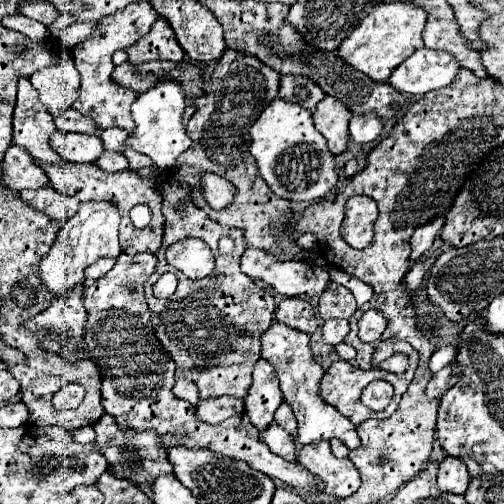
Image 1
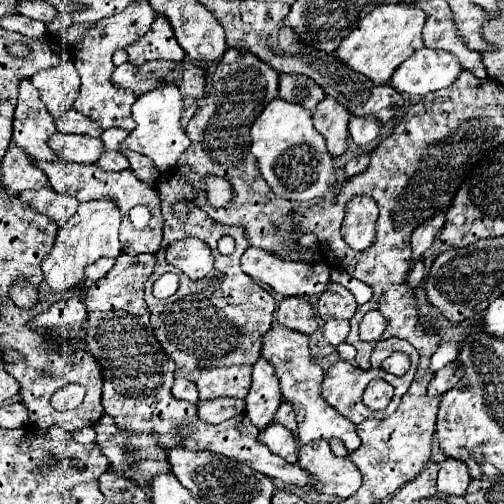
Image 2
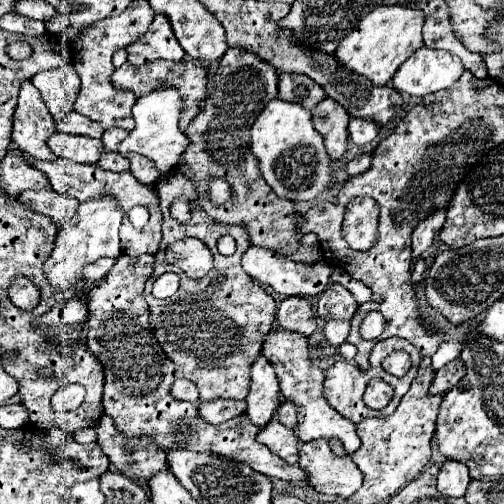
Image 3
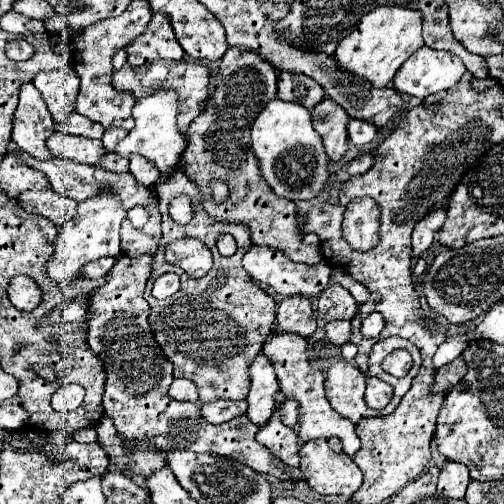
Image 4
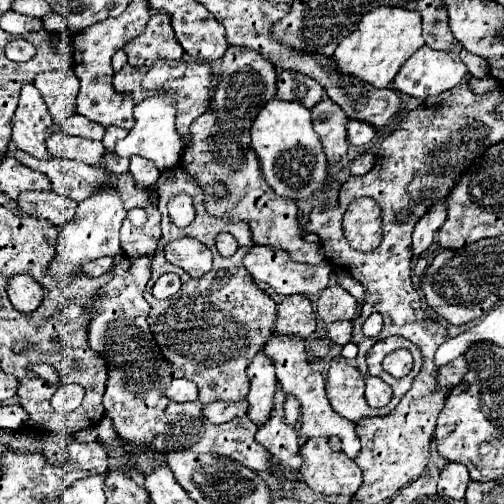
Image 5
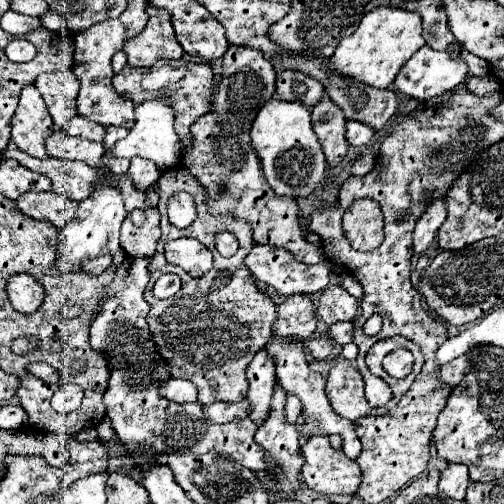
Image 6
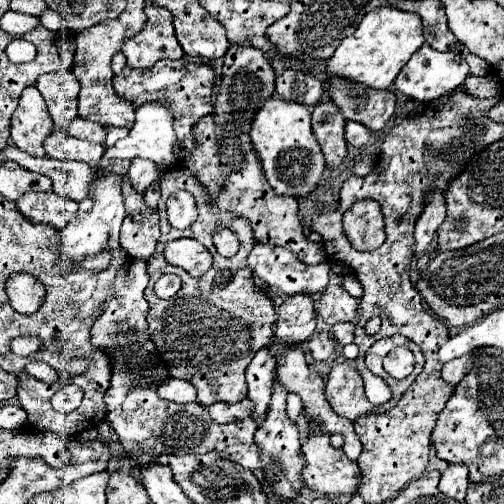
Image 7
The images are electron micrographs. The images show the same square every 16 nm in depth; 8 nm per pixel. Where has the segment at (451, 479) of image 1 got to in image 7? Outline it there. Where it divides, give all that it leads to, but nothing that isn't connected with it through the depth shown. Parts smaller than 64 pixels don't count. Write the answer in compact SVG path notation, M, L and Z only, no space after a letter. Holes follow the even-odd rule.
M450 464L446 468L446 472L440 478L440 492L444 492L446 496L464 502L466 498L466 488L468 488L468 468L460 466L460 464Z

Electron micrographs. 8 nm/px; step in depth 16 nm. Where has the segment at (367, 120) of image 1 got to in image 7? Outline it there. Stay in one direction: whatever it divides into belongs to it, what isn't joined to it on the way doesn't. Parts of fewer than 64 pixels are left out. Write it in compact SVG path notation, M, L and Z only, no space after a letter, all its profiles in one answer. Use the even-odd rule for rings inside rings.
M346 122L346 134L344 134L344 138L346 138L348 146L360 148L360 146L364 146L370 140L370 136L372 134L370 134L370 130L366 126L362 126L358 122Z

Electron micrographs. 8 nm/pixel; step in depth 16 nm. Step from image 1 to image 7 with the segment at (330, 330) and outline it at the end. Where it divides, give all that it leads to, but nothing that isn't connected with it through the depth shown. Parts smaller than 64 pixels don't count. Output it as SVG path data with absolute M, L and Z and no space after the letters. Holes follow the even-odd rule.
M344 322L344 324L336 324L334 328L332 328L332 334L334 334L334 338L336 338L336 342L338 344L350 344L350 342L354 342L354 324L352 322Z

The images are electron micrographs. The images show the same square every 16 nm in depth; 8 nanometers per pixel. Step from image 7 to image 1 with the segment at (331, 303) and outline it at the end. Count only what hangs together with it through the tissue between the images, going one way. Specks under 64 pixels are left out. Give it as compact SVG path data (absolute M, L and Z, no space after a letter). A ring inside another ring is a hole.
M330 282L328 288L322 292L318 300L318 314L320 318L350 318L356 312L358 304L352 292L340 284Z

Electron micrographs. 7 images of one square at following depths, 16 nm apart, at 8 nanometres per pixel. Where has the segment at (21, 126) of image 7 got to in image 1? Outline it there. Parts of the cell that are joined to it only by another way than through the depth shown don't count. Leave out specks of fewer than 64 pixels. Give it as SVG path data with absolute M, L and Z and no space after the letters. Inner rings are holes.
M28 78L18 82L18 102L14 108L12 142L26 148L40 162L60 162L60 156L50 148L48 140L56 132L54 116L40 104L36 88Z

